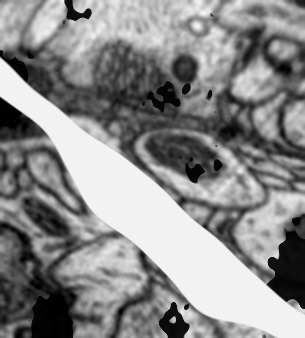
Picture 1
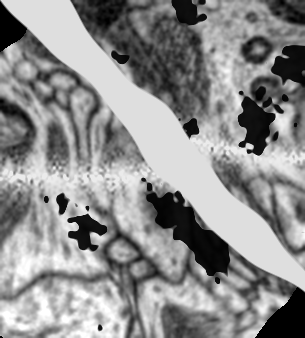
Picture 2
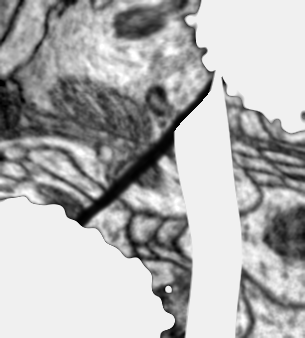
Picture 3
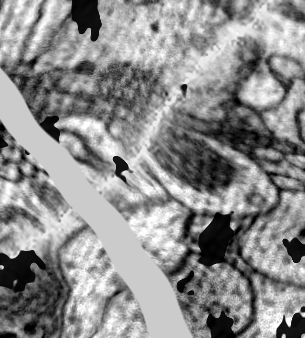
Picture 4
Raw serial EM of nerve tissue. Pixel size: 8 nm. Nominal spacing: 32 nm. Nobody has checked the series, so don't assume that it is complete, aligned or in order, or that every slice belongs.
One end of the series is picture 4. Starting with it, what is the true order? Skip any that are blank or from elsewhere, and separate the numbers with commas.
4, 1, 3, 2

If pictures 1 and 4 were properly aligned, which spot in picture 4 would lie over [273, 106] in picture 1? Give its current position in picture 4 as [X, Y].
[283, 112]

